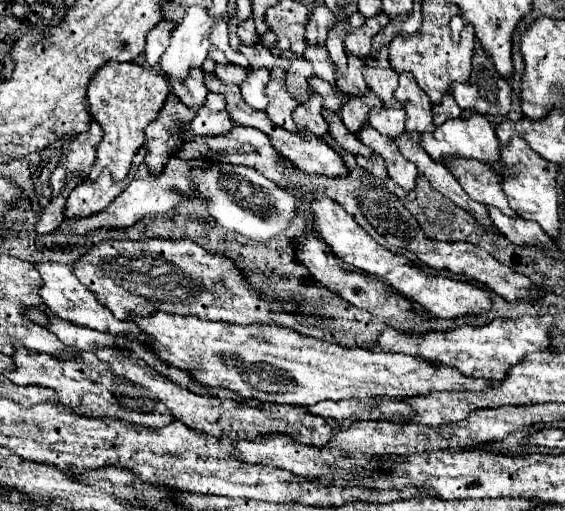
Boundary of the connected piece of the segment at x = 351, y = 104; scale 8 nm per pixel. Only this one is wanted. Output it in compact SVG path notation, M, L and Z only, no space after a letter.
M374 92L366 94L366 96L362 96L362 98L350 98L350 100L342 106L340 118L342 118L344 126L350 128L352 132L356 132L356 136L358 136L360 128L366 126L368 118L370 118L370 110L372 110L374 106L382 106Z

